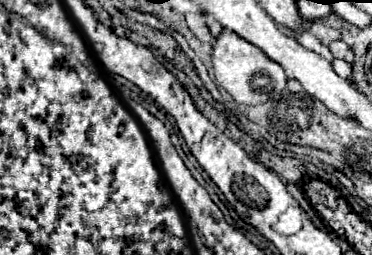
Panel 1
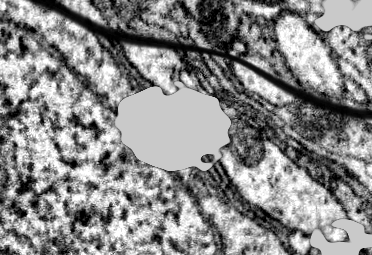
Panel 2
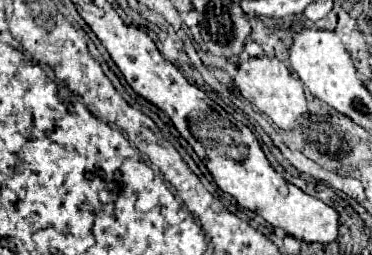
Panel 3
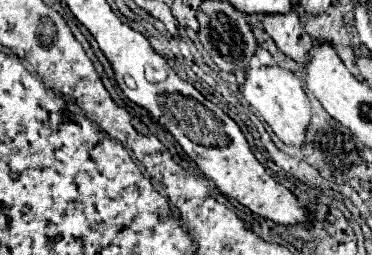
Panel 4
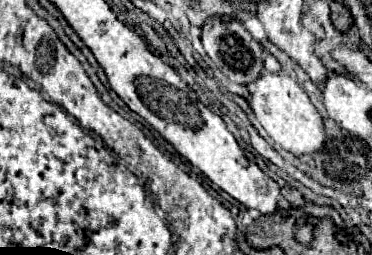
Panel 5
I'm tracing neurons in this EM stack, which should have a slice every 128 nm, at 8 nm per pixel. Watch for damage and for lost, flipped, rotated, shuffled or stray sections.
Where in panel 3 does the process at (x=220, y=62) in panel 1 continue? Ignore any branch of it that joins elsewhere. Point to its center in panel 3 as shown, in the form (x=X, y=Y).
(x=265, y=82)

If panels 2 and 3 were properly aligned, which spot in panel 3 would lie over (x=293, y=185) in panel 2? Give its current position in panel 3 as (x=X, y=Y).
(x=290, y=194)

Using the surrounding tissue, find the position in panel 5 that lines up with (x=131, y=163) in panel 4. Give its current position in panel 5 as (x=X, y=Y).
(x=131, y=163)

